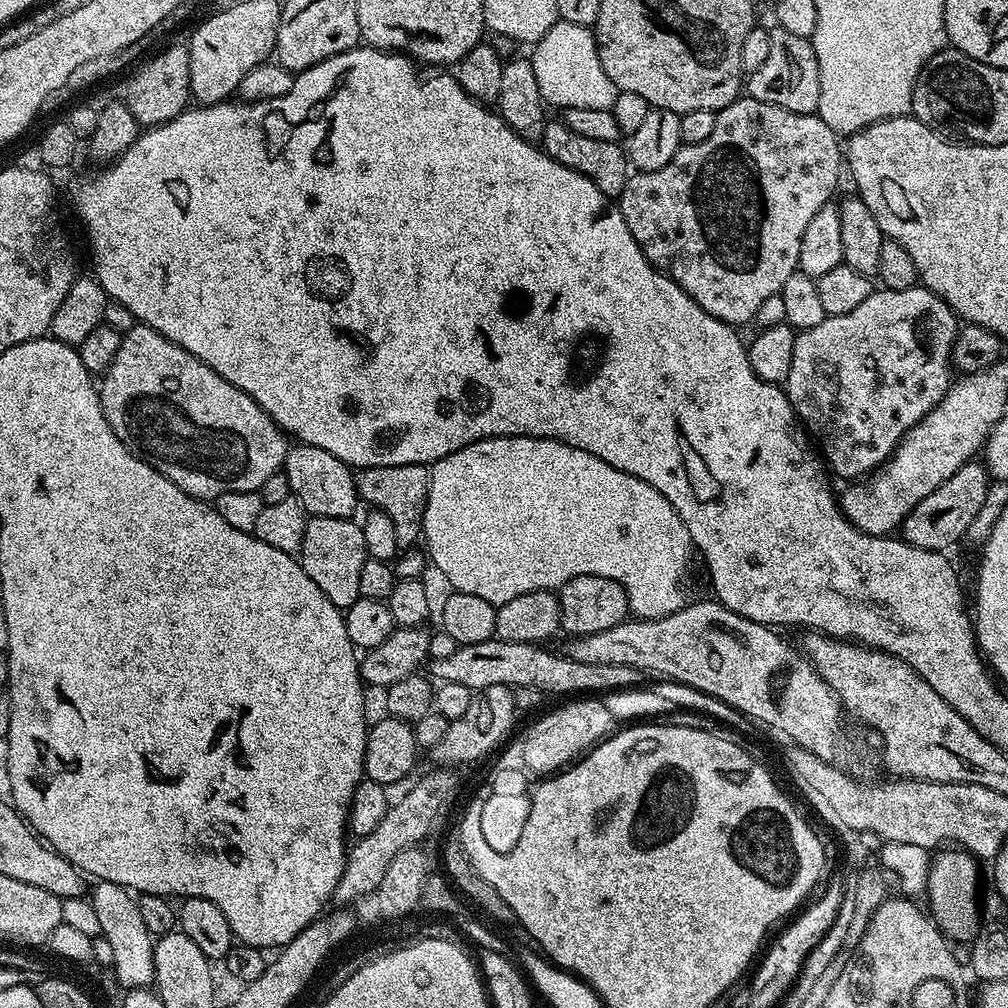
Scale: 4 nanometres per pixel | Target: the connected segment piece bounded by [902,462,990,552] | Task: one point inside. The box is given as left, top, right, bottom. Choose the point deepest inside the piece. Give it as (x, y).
(942, 518)

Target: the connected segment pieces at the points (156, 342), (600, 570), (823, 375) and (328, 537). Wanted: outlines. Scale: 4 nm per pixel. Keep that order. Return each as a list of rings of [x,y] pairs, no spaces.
[[[137,323],[121,335],[118,354],[114,354],[114,362],[102,373],[101,380],[104,381],[98,384],[100,405],[112,433],[195,500],[212,502],[218,494],[230,494],[230,490],[259,492],[266,478],[283,469],[290,440],[268,417],[268,412],[250,394],[226,382],[206,362],[194,358],[194,354],[182,350],[182,346],[170,342],[150,326]]]
[[[537,436],[480,440],[431,465],[422,544],[428,553],[431,567],[437,568],[448,579],[449,589],[478,594],[478,598],[486,598],[486,602],[491,604],[505,604],[510,602],[510,598],[518,598],[518,594],[530,594],[535,588],[559,590],[566,582],[579,576],[601,576],[618,582],[622,590],[626,590],[628,611],[637,620],[657,620],[684,607],[684,579],[688,576],[688,563],[691,562],[692,556],[694,560],[692,539],[686,530],[686,522],[678,518],[678,510],[674,510],[674,506],[670,506],[670,502],[666,502],[666,498],[658,494],[654,486],[642,482],[642,478],[634,474],[614,470],[614,466],[610,466],[602,458],[586,454],[586,450],[578,450],[557,440],[543,440]]]
[[[917,286],[906,290],[890,290],[885,287],[873,290],[870,298],[866,298],[866,302],[861,302],[854,310],[850,310],[850,314],[825,316],[822,322],[818,322],[818,326],[805,328],[797,335],[794,342],[794,362],[790,362],[790,374],[786,381],[788,401],[792,404],[793,413],[803,421],[807,431],[815,437],[818,444],[818,439],[820,439],[821,445],[819,444],[819,447],[822,449],[822,456],[827,467],[831,471],[833,468],[844,479],[844,482],[855,482],[887,463],[893,449],[900,443],[905,434],[948,393],[950,381],[954,376],[950,365],[952,363],[952,347],[956,341],[957,331],[958,317],[956,313],[950,310],[950,306],[946,302],[942,302],[942,298],[935,296],[929,288]]]
[[[312,516],[306,526],[306,534],[302,538],[302,546],[298,559],[302,570],[310,574],[311,580],[318,585],[318,590],[334,602],[334,606],[347,610],[352,603],[361,599],[358,590],[362,562],[369,560],[366,550],[366,538],[363,527],[355,524],[355,519],[343,516],[342,518],[326,518],[325,516]]]

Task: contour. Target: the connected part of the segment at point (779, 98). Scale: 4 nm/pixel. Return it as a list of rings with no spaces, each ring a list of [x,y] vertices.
[[[773,27],[766,63],[747,77],[746,92],[751,99],[770,106],[782,106],[782,110],[790,110],[794,114],[815,113],[820,97],[820,75],[811,39],[798,38],[798,34],[790,34],[790,30]]]

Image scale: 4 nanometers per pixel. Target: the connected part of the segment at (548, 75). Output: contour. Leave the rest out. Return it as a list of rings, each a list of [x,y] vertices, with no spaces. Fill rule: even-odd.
[[[557,19],[556,25],[534,45],[531,52],[534,78],[545,105],[557,104],[560,110],[574,106],[590,110],[612,109],[618,90],[614,82],[606,78],[606,70],[602,70],[596,49],[596,33],[592,28]]]

